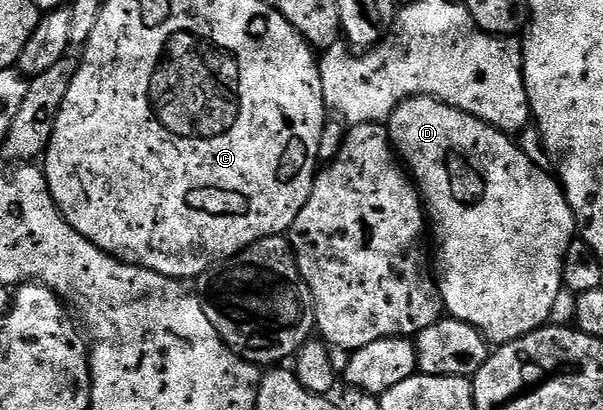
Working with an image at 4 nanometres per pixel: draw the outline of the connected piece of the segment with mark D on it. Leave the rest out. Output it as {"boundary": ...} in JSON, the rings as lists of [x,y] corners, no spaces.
{"boundary":[[[411,97],[409,101],[404,101],[388,118],[386,128],[388,138],[392,140],[393,150],[406,166],[407,172],[422,198],[426,217],[430,222],[431,236],[432,233],[436,236],[434,276],[440,287],[440,300],[444,303],[447,316],[456,317],[462,323],[470,323],[488,342],[496,347],[524,337],[526,334],[549,324],[554,311],[554,299],[558,299],[564,284],[562,279],[564,256],[578,233],[576,216],[572,214],[572,208],[569,207],[566,195],[560,188],[559,180],[549,170],[539,169],[537,165],[530,163],[530,159],[526,159],[519,144],[509,134],[500,132],[462,110],[444,105],[441,101],[435,101],[433,97]]]}

